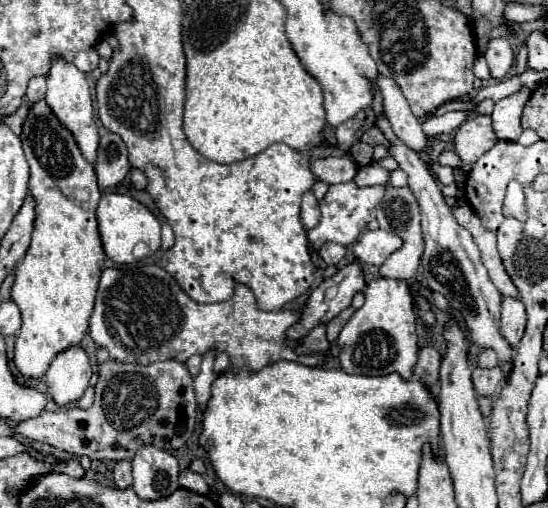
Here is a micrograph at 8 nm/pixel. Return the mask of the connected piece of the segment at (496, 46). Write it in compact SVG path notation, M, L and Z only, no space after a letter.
M498 37L498 39L492 39L488 43L488 49L484 53L486 61L488 61L488 67L490 67L490 73L494 79L504 79L506 73L510 71L512 63L514 63L514 53L512 53L512 47L506 39Z

